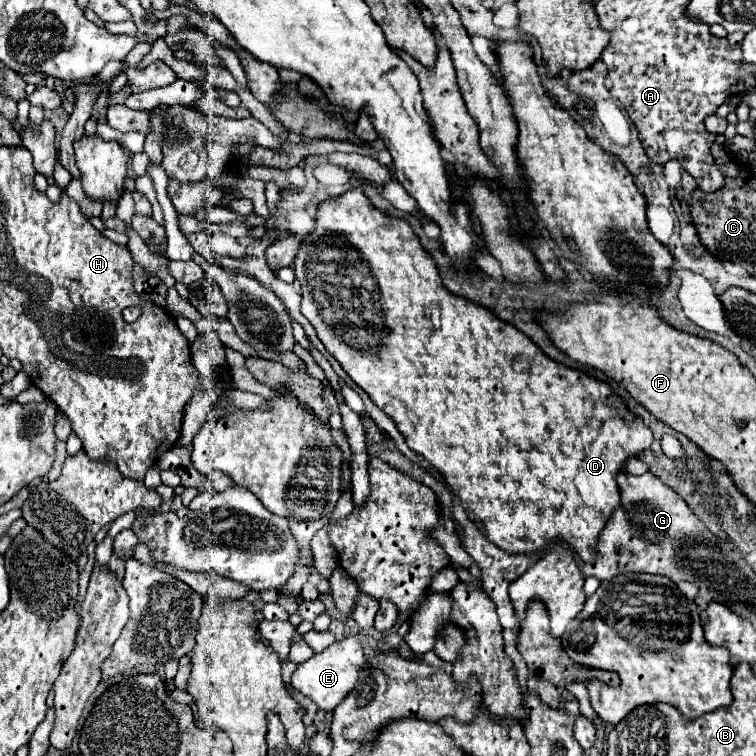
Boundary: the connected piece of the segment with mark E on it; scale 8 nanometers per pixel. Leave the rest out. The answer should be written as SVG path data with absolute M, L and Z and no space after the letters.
M348 636L340 642L330 644L326 650L314 654L304 664L298 664L296 672L292 674L292 688L312 698L318 704L318 708L332 712L346 698L346 692L350 692L356 684L362 664L366 664L366 658L360 648L360 642L356 636Z

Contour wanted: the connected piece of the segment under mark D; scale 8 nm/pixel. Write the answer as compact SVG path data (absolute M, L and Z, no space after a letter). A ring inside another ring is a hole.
M350 188L342 196L336 196L336 198L330 198L330 200L324 200L318 204L316 226L308 236L304 236L292 268L294 268L296 280L302 286L302 310L300 312L314 326L322 344L342 364L344 372L364 392L368 392L372 402L380 410L384 410L388 416L394 418L398 430L402 432L402 436L406 436L406 444L414 452L422 454L444 476L448 486L460 498L464 510L468 510L482 524L484 536L490 542L494 542L498 548L502 548L510 554L524 554L524 552L542 550L552 538L558 536L560 540L568 542L584 562L592 562L596 558L598 534L606 526L606 520L612 516L614 508L620 504L616 476L624 468L624 462L630 456L636 456L638 452L646 450L652 444L650 428L644 424L644 420L640 416L636 416L628 410L626 402L610 388L610 384L600 382L600 388L598 388L598 380L590 378L588 374L584 374L580 370L572 370L560 362L554 362L526 334L516 330L512 324L502 322L488 308L452 294L442 284L432 256L422 248L422 244L420 244L418 236L412 232L410 224L406 220L398 220L398 218L390 218L390 216L382 214L364 196L364 192L360 188ZM516 354L522 354L522 362L530 364L524 372L512 370Z

